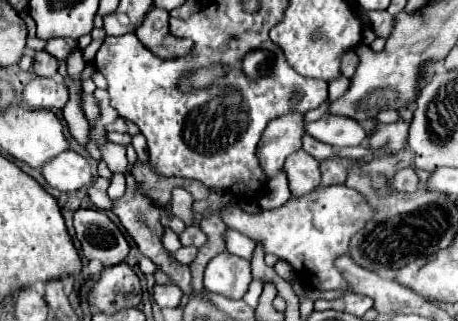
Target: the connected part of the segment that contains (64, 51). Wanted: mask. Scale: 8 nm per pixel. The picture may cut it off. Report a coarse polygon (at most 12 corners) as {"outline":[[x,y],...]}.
{"outline":[[48,40],[46,50],[66,62],[78,40]]}

